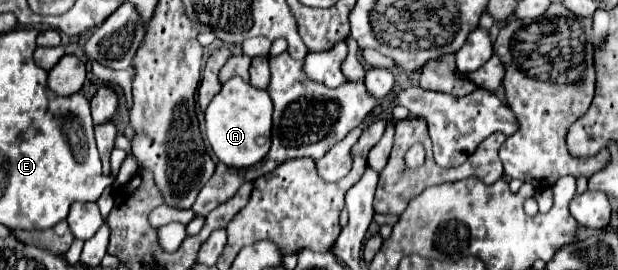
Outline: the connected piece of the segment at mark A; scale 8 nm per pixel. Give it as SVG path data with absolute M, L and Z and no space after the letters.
M239 76L227 80L205 110L207 140L215 156L233 168L251 168L261 162L271 146L271 114L273 106L267 90L257 90Z

